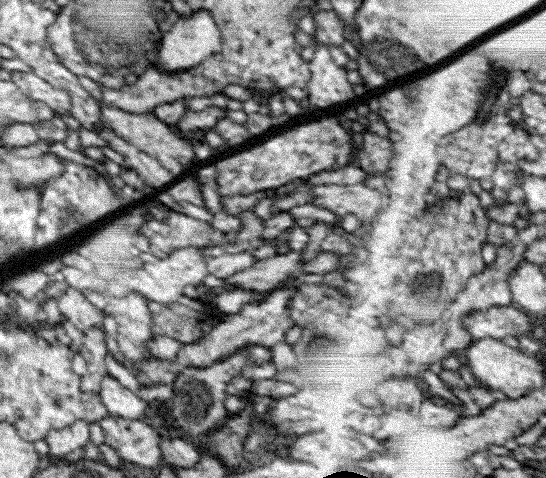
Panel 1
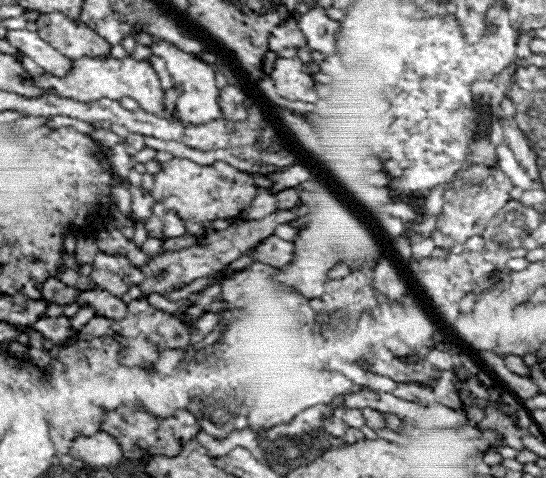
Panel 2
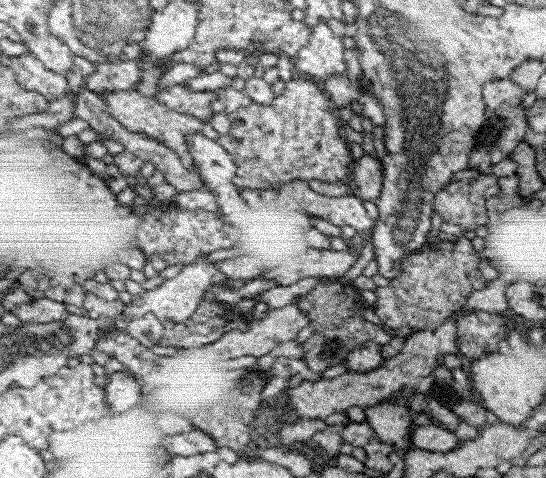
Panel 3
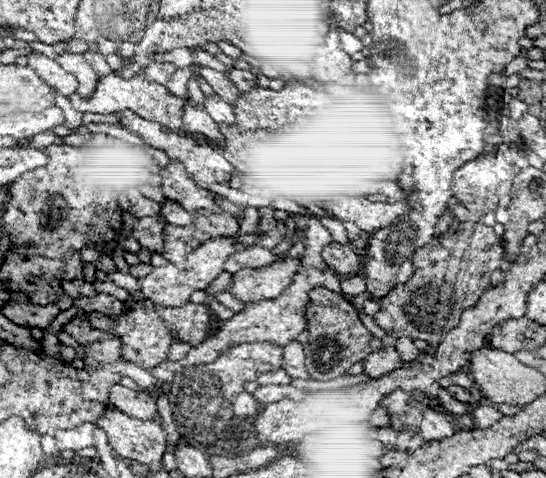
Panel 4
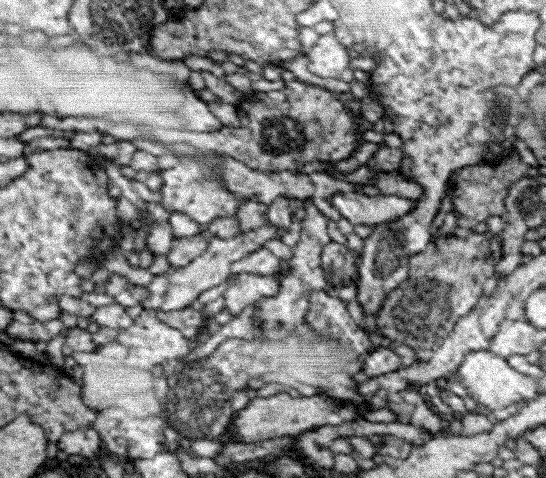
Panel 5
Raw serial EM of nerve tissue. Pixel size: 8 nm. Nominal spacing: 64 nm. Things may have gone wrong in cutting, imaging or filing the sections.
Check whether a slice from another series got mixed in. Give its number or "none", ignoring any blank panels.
none

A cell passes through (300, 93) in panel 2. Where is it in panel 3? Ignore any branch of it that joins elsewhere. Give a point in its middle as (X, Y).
(324, 55)

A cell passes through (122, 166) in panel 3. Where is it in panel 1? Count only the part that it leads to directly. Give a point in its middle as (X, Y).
(132, 179)

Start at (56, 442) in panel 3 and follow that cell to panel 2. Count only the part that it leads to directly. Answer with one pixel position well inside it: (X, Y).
(101, 450)

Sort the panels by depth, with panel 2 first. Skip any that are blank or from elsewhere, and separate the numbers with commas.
2, 5, 4, 1, 3

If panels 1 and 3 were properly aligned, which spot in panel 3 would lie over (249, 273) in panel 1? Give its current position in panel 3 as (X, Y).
(268, 273)

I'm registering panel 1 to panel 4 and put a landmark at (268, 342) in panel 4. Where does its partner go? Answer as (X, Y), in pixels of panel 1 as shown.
(259, 338)

